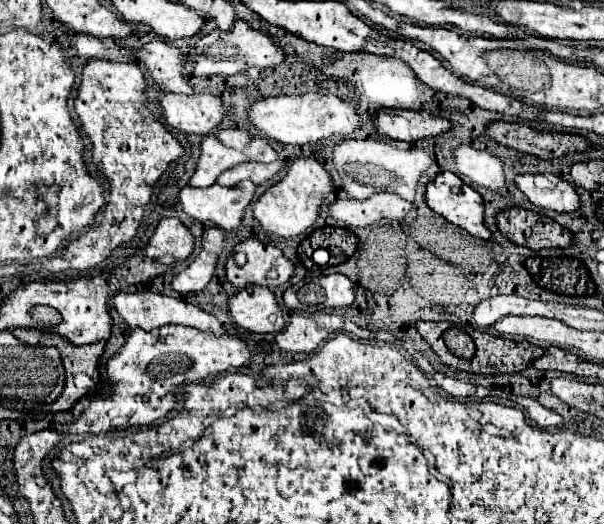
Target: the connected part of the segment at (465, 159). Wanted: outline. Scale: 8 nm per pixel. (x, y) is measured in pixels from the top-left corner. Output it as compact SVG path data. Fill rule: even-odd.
M460 145L454 151L454 155L456 155L458 171L464 179L496 191L506 185L504 163L496 155L472 149L468 145Z

